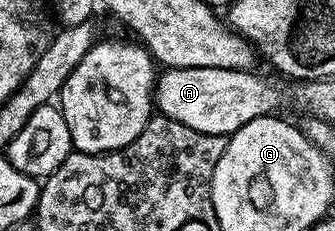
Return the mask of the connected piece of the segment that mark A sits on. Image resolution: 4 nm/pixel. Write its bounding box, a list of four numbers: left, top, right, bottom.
[154,68,282,137]

